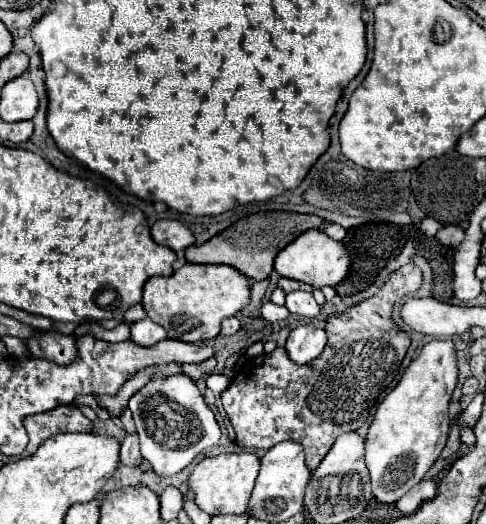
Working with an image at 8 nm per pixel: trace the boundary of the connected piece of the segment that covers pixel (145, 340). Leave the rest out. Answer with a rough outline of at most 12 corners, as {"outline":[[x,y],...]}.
{"outline":[[149,318],[139,320],[131,328],[131,342],[137,346],[155,346],[167,338],[165,330],[161,336]]}

